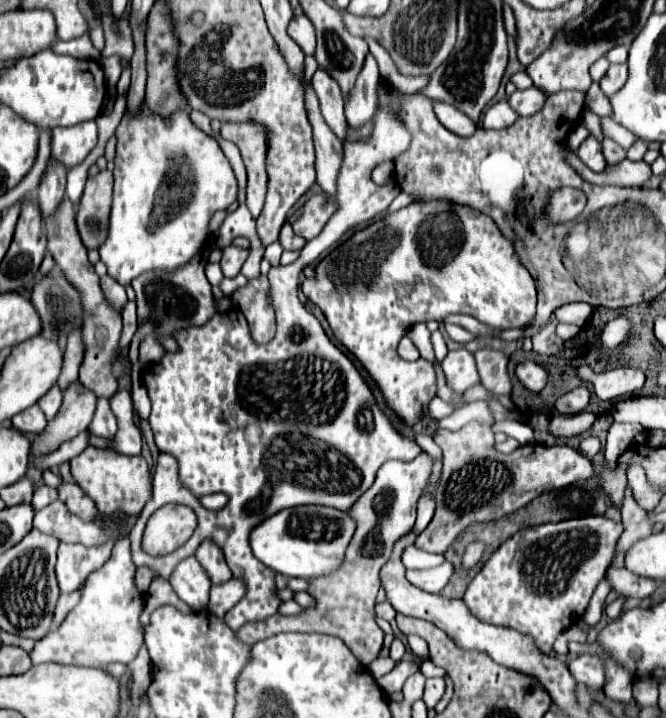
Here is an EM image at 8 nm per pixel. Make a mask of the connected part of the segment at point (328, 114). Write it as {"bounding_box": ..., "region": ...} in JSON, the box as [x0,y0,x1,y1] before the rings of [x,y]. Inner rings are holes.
{"bounding_box":[313,69,345,141],"region":[[[317,69],[313,79],[313,89],[317,91],[321,113],[325,121],[329,123],[331,131],[339,135],[341,141],[345,141],[345,115],[343,115],[343,95],[339,89],[339,83],[323,69]]]}

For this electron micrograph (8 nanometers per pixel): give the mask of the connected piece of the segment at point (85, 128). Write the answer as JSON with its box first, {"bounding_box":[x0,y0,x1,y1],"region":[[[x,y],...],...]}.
{"bounding_box":[51,120,98,167],"region":[[[95,120],[77,123],[77,127],[57,127],[53,129],[51,155],[67,167],[73,167],[89,155],[97,142],[98,128]]]}

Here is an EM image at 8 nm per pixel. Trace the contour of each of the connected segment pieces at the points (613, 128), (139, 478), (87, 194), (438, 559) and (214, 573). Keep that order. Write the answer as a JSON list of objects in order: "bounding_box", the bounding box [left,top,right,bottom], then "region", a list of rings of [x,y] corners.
[{"bounding_box":[601,117,637,149],"region":[[[601,117],[601,131],[607,137],[611,137],[615,143],[619,143],[621,147],[625,147],[625,149],[629,149],[637,141],[637,137],[633,133],[629,133],[625,127],[621,127],[619,123],[611,121],[609,117]]]},{"bounding_box":[69,447,153,517],"region":[[[87,447],[81,455],[71,459],[69,465],[75,485],[79,485],[85,491],[85,495],[95,501],[95,507],[101,515],[113,515],[115,511],[121,511],[125,517],[135,517],[151,499],[153,477],[149,473],[147,461],[141,455],[129,457],[115,451]]]},{"bounding_box":[77,169,113,249],"region":[[[105,169],[95,177],[87,179],[87,185],[77,209],[77,229],[87,249],[99,249],[101,243],[107,239],[111,191],[113,191],[111,171]]]},{"bounding_box":[403,545,445,569],"region":[[[415,545],[407,547],[403,553],[403,565],[407,569],[429,569],[429,567],[437,567],[445,561],[443,555],[435,555],[435,553],[427,553],[417,549]]]},{"bounding_box":[197,541,233,585],"region":[[[203,541],[201,547],[197,549],[197,561],[201,563],[201,567],[205,569],[207,577],[211,579],[213,585],[221,585],[221,583],[227,583],[233,575],[231,575],[231,569],[227,567],[223,555],[221,555],[221,549],[211,543],[211,541]]]}]

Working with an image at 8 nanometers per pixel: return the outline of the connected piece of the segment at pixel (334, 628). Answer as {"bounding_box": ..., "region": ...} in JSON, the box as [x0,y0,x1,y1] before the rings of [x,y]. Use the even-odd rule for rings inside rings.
{"bounding_box":[237,453,433,665],"region":[[[419,453],[413,461],[387,461],[377,471],[375,483],[353,503],[347,511],[357,523],[355,535],[345,551],[343,565],[331,573],[309,581],[307,593],[313,597],[313,605],[305,607],[299,615],[271,615],[263,621],[245,623],[237,633],[237,639],[245,645],[253,645],[277,633],[299,631],[299,633],[325,633],[337,635],[353,651],[359,663],[369,665],[383,647],[383,629],[375,623],[375,597],[379,591],[379,569],[387,563],[393,543],[405,535],[415,523],[415,509],[421,491],[431,475],[433,457],[429,453]]]}

